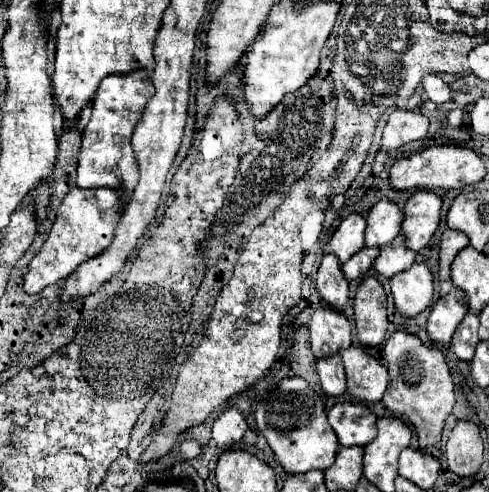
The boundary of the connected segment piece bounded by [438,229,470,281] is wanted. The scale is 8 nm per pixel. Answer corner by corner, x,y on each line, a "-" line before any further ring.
446,229
442,233
442,239
440,239
440,275
438,279
440,281
448,281
450,279
450,265
454,261
454,257
464,249
468,247
468,237
460,231
452,231
452,229

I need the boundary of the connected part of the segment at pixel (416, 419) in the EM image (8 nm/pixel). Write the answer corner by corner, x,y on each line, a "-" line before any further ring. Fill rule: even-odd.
396,331
384,343
384,357
388,361
390,385
382,397
382,405
396,417
402,417
414,425
422,449
438,445
444,419
454,407
454,383
442,351
436,347
426,347
416,335

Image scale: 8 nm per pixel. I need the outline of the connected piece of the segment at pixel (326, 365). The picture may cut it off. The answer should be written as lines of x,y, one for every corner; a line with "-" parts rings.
340,355
318,359
316,367
318,367
320,385
326,395
338,397
346,391
346,375
344,375
344,365
342,365

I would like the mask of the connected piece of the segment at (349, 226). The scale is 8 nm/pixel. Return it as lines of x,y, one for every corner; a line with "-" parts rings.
362,215
346,217
326,243
324,253
334,253
340,263
346,263
352,255
356,255
364,247
364,229
366,221

